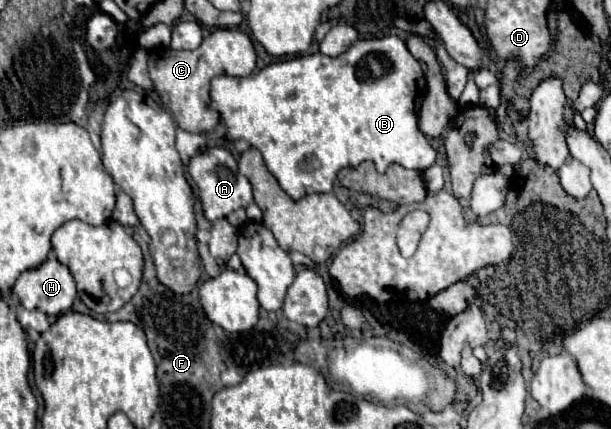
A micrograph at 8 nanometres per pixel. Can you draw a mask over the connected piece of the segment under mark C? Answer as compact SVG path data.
M216 28L210 36L204 38L200 48L196 50L162 48L150 52L150 60L148 60L150 78L154 82L154 88L164 108L174 114L180 128L194 134L204 134L204 132L212 132L218 126L220 114L210 108L210 80L220 74L248 76L256 68L256 52L252 48L254 46L248 34L240 30Z

